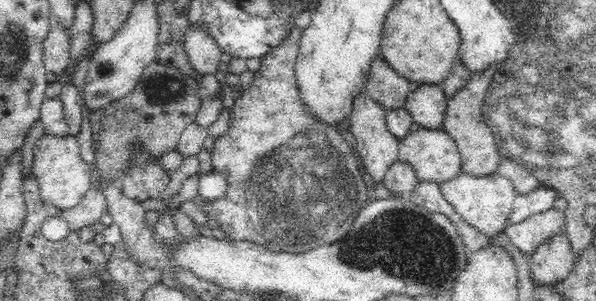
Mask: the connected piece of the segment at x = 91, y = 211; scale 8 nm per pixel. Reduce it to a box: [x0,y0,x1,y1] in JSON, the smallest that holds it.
[59,184,107,232]

